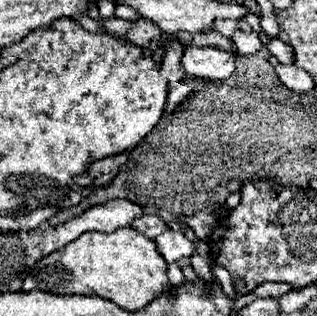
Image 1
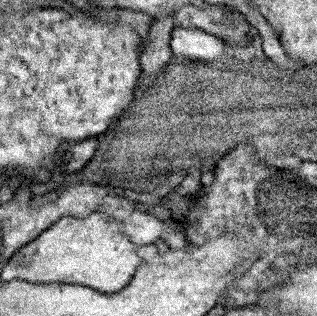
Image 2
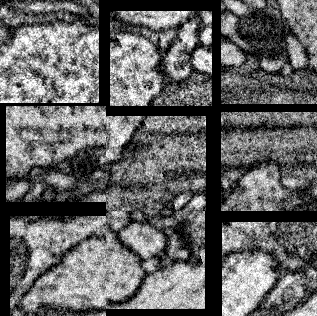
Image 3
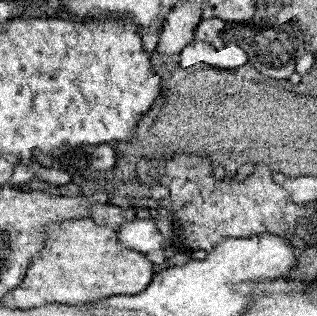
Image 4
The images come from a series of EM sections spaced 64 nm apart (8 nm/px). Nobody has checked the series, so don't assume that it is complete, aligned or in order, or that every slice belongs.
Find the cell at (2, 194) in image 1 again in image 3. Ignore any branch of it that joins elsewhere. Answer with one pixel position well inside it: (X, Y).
(61, 89)

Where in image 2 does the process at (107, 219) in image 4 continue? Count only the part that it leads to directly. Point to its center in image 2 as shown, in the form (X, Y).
(116, 207)

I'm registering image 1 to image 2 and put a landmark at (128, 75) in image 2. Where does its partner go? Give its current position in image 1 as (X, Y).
(158, 92)

